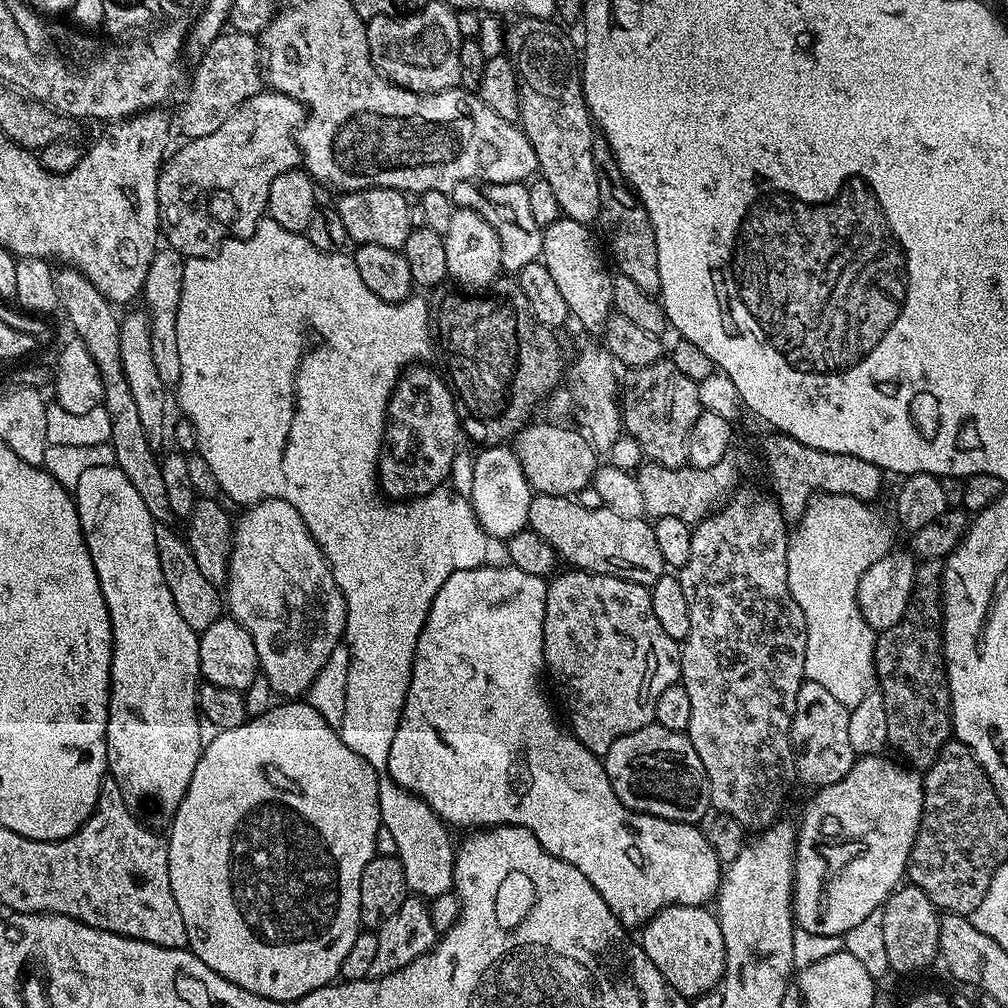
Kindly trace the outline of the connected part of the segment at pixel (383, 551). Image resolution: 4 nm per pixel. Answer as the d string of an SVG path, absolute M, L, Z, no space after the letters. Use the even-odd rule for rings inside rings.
M267 218L260 221L258 227L252 231L252 235L247 238L233 238L224 241L219 248L210 256L189 256L184 261L184 273L182 274L182 298L178 302L178 355L182 362L182 378L178 382L178 386L174 389L174 400L180 403L180 408L184 411L183 419L192 424L193 430L196 431L196 448L202 459L208 463L208 468L212 471L212 476L216 479L216 484L239 506L251 506L259 504L262 500L285 500L290 502L290 506L294 506L294 510L298 510L298 514L302 518L302 522L306 522L308 532L314 538L314 542L322 550L322 554L328 559L330 570L334 574L334 582L338 582L338 586L344 595L346 602L346 626L344 627L343 643L350 654L350 675L346 678L346 714L342 714L342 722L338 725L338 731L342 742L346 742L346 746L350 746L350 750L354 750L354 754L358 754L376 773L384 774L388 770L388 755L390 754L390 742L394 742L394 730L398 730L398 722L400 721L400 712L404 708L404 699L408 693L410 686L410 678L412 677L412 660L416 657L416 643L420 637L422 626L428 617L430 606L433 604L434 594L442 588L446 578L450 578L450 574L456 573L458 570L474 569L481 567L487 560L489 537L481 525L477 522L476 515L473 512L471 501L467 495L462 496L460 493L448 488L449 486L441 486L435 488L428 495L422 495L418 499L408 501L385 501L379 491L378 477L378 461L382 451L382 441L384 438L384 421L388 419L388 399L392 396L392 389L396 387L397 379L401 371L413 362L420 362L424 355L428 352L428 328L430 332L430 308L428 312L428 304L420 297L420 294L413 294L406 300L399 300L397 304L386 302L382 298L378 298L378 294L374 294L370 290L370 286L366 286L366 282L362 282L362 278L356 269L356 261L351 255L344 256L343 251L339 252L323 252L318 250L318 246L314 246L314 242L310 242L307 235L291 232L278 226L278 222Z

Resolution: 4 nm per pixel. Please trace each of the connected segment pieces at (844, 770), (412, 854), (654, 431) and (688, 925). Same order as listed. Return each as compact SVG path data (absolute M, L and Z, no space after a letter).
M805 679L798 690L798 702L792 719L792 751L796 754L796 774L801 781L819 790L846 778L858 757L850 746L850 709L842 706L818 682Z
M384 778L378 786L380 823L390 830L396 847L396 859L402 862L409 893L420 898L431 898L453 891L454 862L456 848L448 837L449 829L440 817L432 813L432 807L420 799L415 792L407 792L393 780Z
M670 358L655 360L650 366L633 368L622 380L622 415L623 431L632 435L632 440L645 452L647 459L654 464L667 468L683 468L688 464L688 443L690 430L694 430L694 422L698 422L701 407L698 398L697 381L686 378L678 366Z
M672 904L663 908L657 916L651 916L647 924L639 929L638 942L646 950L646 958L658 966L662 978L666 978L668 985L679 996L695 998L721 987L726 946L715 911L698 904Z

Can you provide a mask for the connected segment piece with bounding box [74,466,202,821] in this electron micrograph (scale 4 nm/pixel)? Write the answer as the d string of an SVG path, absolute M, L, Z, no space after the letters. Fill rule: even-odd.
M95 466L94 469L87 470L86 473L82 474L82 478L78 479L74 499L84 541L90 550L90 558L94 562L94 570L98 574L98 586L102 590L102 598L106 602L106 610L110 614L110 622L112 623L112 685L108 695L108 721L106 722L107 775L118 786L118 790L122 790L122 798L126 802L126 806L133 812L137 814L153 812L158 819L167 821L178 810L178 806L186 794L186 786L190 786L190 778L194 775L194 766L198 766L198 758L202 751L202 739L200 740L202 717L196 706L196 689L202 680L200 659L198 658L200 637L197 632L190 630L190 626L186 626L182 614L178 614L178 606L174 606L174 597L170 595L170 586L166 586L166 578L162 578L162 562L158 562L157 522L146 510L141 495L130 484L130 478L126 478L126 474L122 474L120 468Z

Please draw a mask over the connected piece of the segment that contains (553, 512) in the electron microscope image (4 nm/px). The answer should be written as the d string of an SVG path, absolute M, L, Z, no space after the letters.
M533 495L528 528L547 542L565 565L582 572L597 572L651 586L666 575L662 550L654 538L652 524L644 518L622 518L611 506L588 509L570 496Z

